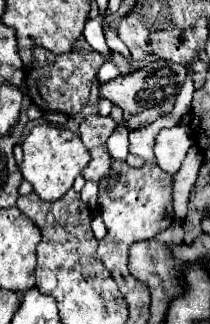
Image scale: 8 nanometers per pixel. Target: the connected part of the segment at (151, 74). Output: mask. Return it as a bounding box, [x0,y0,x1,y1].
[100,60,186,130]

